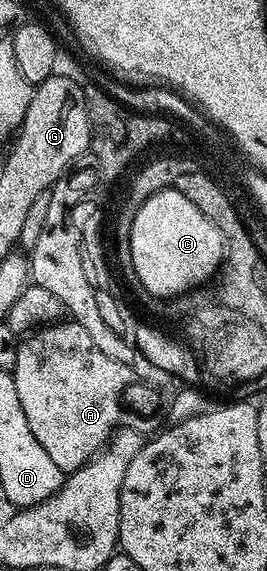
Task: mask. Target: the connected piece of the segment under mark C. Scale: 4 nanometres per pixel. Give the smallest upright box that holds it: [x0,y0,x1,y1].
[130,186,225,298]

